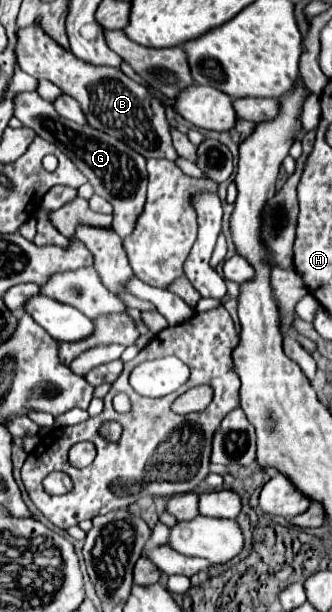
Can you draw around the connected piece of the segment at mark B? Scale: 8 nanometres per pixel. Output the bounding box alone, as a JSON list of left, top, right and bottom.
[16,24,178,160]

